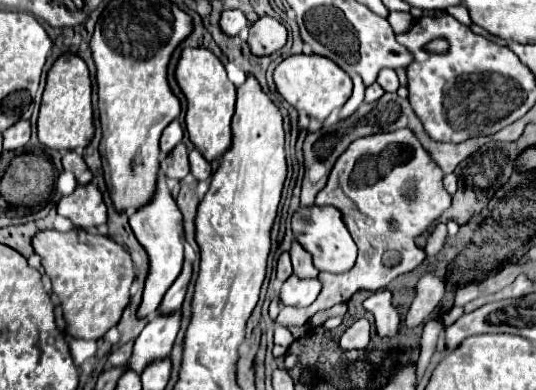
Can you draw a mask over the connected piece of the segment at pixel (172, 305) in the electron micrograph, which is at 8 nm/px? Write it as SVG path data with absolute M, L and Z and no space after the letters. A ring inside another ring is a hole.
M185 261L181 275L177 277L177 281L169 287L169 291L163 297L163 303L159 307L161 313L173 313L173 311L177 311L181 307L181 303L183 303L183 299L187 295L187 287L189 287L191 275L193 275L193 265L189 261Z

